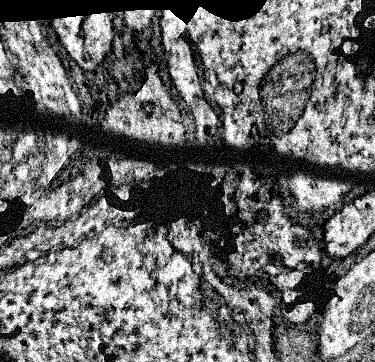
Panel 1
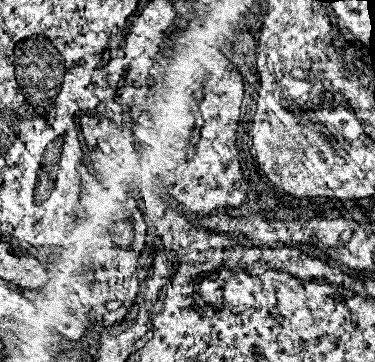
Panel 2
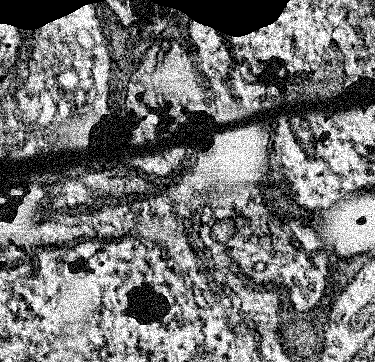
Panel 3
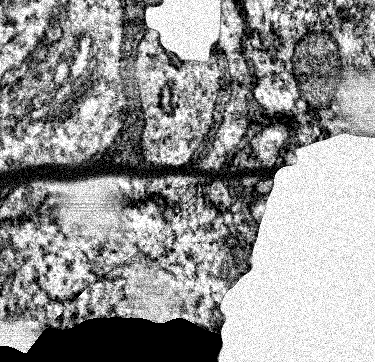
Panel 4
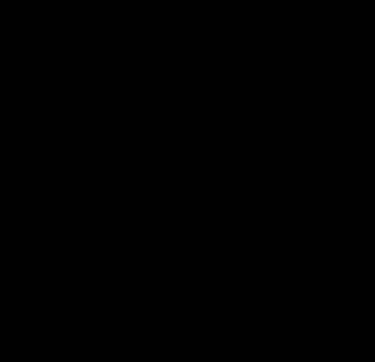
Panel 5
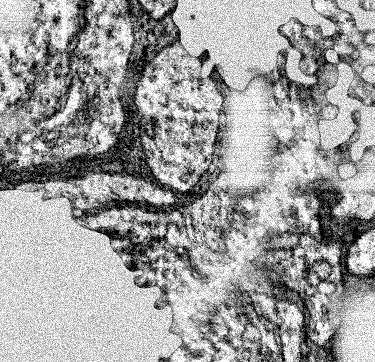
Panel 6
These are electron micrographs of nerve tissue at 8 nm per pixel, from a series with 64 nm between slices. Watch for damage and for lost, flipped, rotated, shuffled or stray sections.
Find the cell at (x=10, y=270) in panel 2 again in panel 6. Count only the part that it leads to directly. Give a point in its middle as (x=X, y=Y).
(x=371, y=251)

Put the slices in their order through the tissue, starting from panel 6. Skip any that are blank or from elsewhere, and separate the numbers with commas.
6, 1, 4, 3, 2

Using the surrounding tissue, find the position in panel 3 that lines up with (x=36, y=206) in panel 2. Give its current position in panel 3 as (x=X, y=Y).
(x=324, y=172)

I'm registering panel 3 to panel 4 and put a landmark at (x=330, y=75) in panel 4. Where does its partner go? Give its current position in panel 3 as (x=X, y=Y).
(x=335, y=78)

